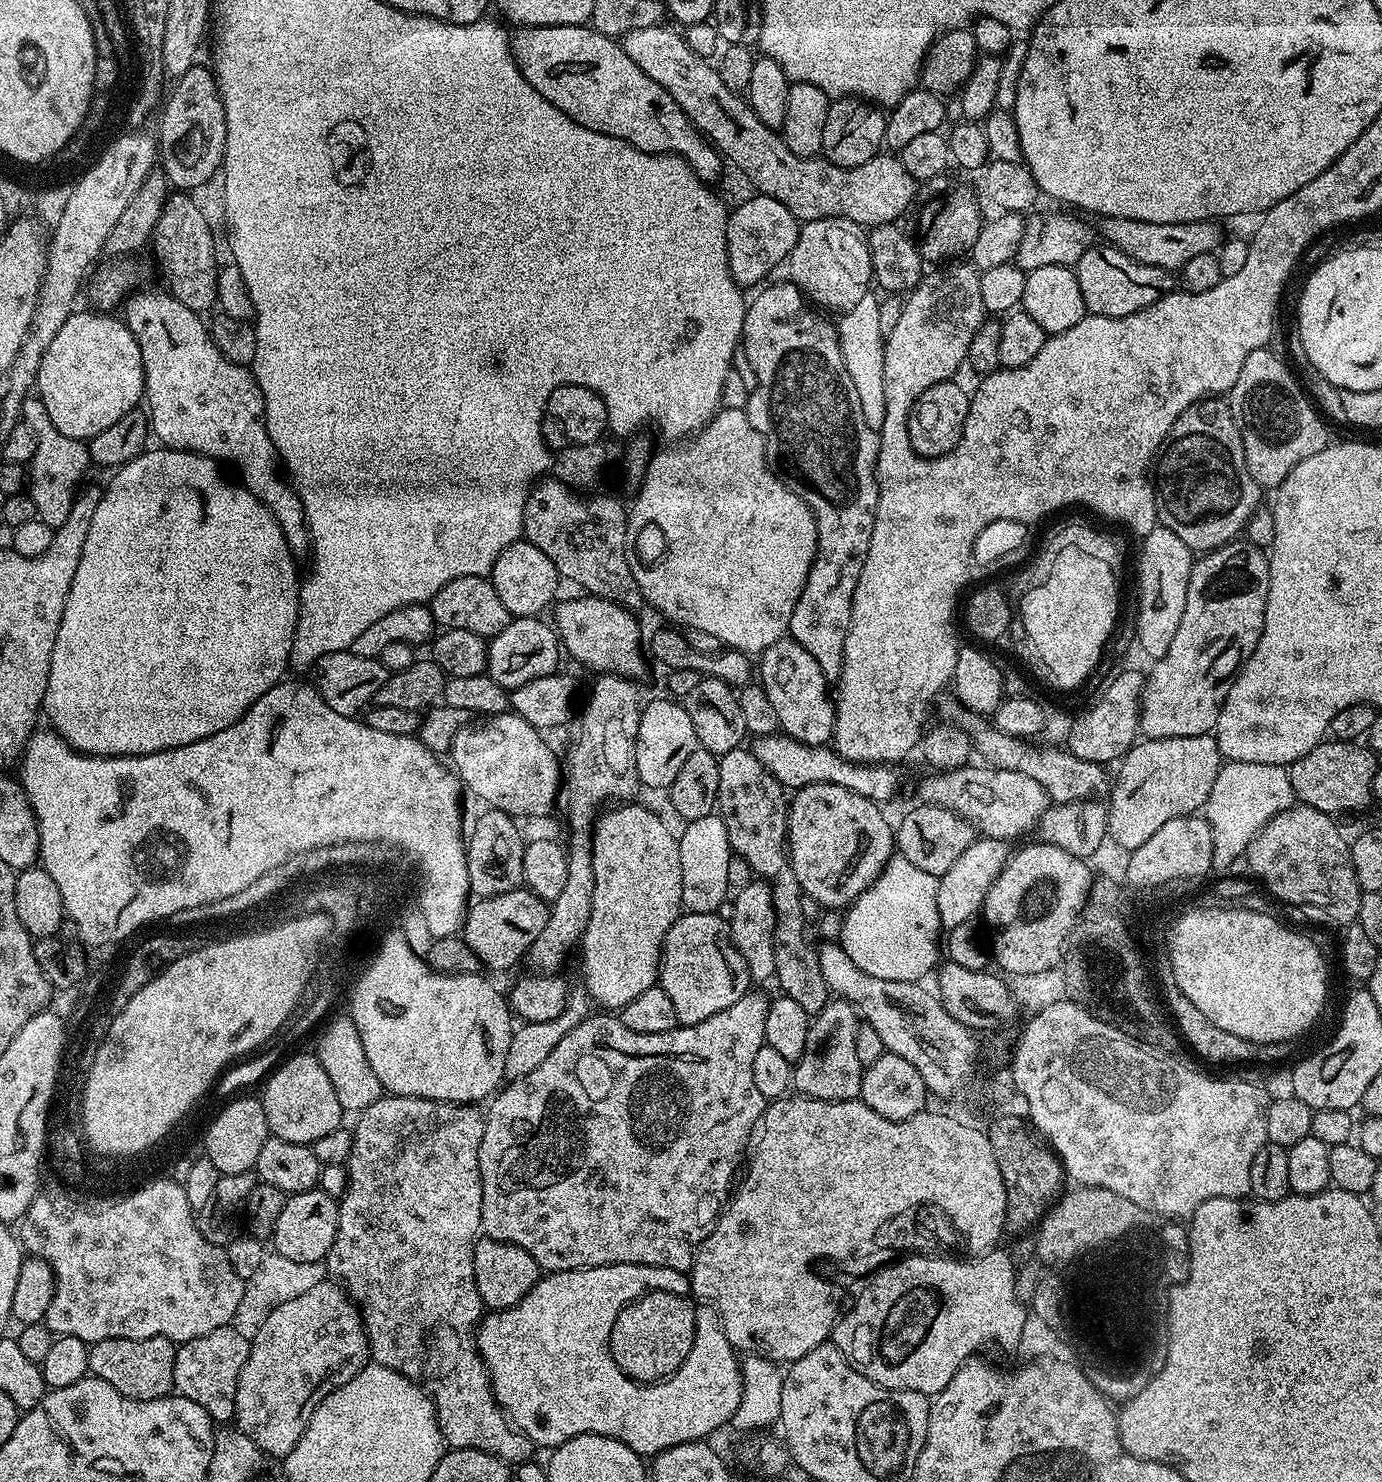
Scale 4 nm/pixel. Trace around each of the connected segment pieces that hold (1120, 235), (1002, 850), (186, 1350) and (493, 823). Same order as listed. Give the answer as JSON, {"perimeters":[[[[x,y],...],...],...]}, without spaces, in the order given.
{"perimeters":[[[[1103,217],[1100,230],[1109,245],[1127,252],[1128,257],[1146,266],[1158,266],[1179,270],[1197,254],[1216,252],[1226,239],[1226,233],[1216,220],[1199,220],[1189,224],[1163,224],[1162,222],[1138,222],[1137,219]]],[[[978,838],[959,856],[958,862],[946,870],[946,874],[939,877],[938,886],[938,918],[941,929],[951,930],[962,926],[962,922],[981,915],[984,899],[998,874],[1006,866],[1010,855],[1009,845],[1002,840]]],[[[236,1326],[210,1330],[210,1334],[202,1334],[202,1338],[179,1345],[174,1358],[175,1391],[190,1398],[190,1402],[198,1402],[217,1425],[227,1425],[236,1414],[238,1374],[242,1374],[249,1354],[249,1337],[244,1337]]],[[[489,807],[472,824],[472,833],[466,836],[466,866],[470,874],[471,895],[476,898],[506,894],[510,890],[521,887],[522,858],[526,836],[520,833],[515,819],[503,812],[501,808]]]]}

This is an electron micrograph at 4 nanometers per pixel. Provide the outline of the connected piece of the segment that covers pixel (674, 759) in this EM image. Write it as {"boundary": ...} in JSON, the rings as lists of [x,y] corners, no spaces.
{"boundary":[[[675,699],[652,700],[640,709],[638,722],[638,738],[636,739],[636,765],[641,785],[648,788],[667,790],[672,787],[674,778],[678,778],[678,770],[682,770],[686,758],[694,754],[698,746],[694,734],[694,722],[690,722],[690,714],[683,703]]]}

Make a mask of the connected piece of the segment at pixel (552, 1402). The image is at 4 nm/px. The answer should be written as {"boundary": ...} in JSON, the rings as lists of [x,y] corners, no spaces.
{"boundary":[[[611,1264],[610,1266],[598,1266],[597,1268],[571,1268],[565,1272],[549,1272],[541,1275],[541,1278],[531,1290],[524,1295],[514,1306],[492,1310],[481,1319],[475,1334],[476,1348],[480,1351],[482,1362],[488,1368],[488,1377],[492,1380],[492,1392],[496,1395],[496,1401],[500,1408],[508,1415],[514,1427],[522,1430],[532,1439],[533,1445],[540,1444],[547,1450],[555,1450],[561,1444],[575,1436],[609,1436],[634,1450],[642,1458],[655,1458],[659,1452],[670,1450],[679,1444],[704,1440],[708,1438],[715,1428],[727,1425],[733,1414],[738,1410],[739,1400],[743,1392],[743,1374],[741,1372],[741,1361],[738,1359],[737,1349],[726,1338],[723,1328],[720,1327],[720,1317],[717,1316],[715,1308],[711,1306],[697,1307],[696,1313],[700,1319],[700,1340],[696,1340],[696,1352],[692,1352],[692,1360],[684,1364],[684,1372],[672,1380],[672,1384],[664,1384],[664,1388],[657,1386],[651,1388],[648,1384],[642,1384],[632,1379],[627,1371],[623,1372],[621,1361],[615,1360],[610,1354],[610,1326],[614,1326],[614,1317],[618,1315],[620,1304],[628,1300],[628,1296],[636,1296],[640,1288],[652,1288],[658,1283],[658,1269],[645,1264]]]}

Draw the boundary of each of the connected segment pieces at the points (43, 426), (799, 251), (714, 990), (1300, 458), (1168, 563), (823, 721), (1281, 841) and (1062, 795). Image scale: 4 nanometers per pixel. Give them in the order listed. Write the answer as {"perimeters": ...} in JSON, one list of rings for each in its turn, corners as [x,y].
{"perimeters":[[[[31,394],[25,399],[21,414],[22,422],[36,439],[36,449],[26,468],[26,488],[36,507],[36,519],[56,529],[62,526],[62,522],[66,522],[72,504],[76,501],[78,489],[85,483],[84,475],[90,469],[88,446],[83,440],[66,438],[66,434],[62,434],[54,426],[54,422],[50,422],[39,395]]],[[[849,219],[805,221],[788,259],[791,281],[812,301],[845,312],[853,309],[872,286],[872,259],[865,229]]],[[[685,911],[666,934],[658,984],[674,1002],[677,1025],[706,1022],[706,1018],[714,1018],[714,1014],[726,1010],[750,991],[748,967],[732,941],[729,921],[721,916],[715,912]]],[[[1267,347],[1254,350],[1242,370],[1238,382],[1226,393],[1226,399],[1234,422],[1240,431],[1246,466],[1256,483],[1264,490],[1275,490],[1298,466],[1314,454],[1328,447],[1328,428],[1304,397],[1298,381],[1292,372]]],[[[1163,526],[1150,530],[1150,534],[1142,537],[1139,543],[1140,557],[1136,560],[1136,588],[1140,593],[1137,594],[1136,600],[1140,603],[1140,613],[1136,616],[1137,642],[1135,643],[1143,655],[1145,652],[1146,655],[1152,656],[1151,658],[1159,658],[1162,654],[1166,654],[1166,650],[1170,650],[1170,642],[1178,631],[1179,624],[1182,623],[1182,614],[1186,611],[1186,586],[1190,586],[1190,570],[1194,563],[1194,553],[1186,546],[1186,542],[1182,542],[1182,538],[1178,538],[1178,534],[1174,534],[1174,530]]],[[[785,638],[774,642],[758,656],[758,682],[770,697],[778,714],[779,731],[793,736],[803,744],[824,746],[831,741],[836,721],[834,700],[830,695],[830,681],[822,674],[822,666],[797,640]]],[[[1297,803],[1266,822],[1248,846],[1248,868],[1268,887],[1272,896],[1288,904],[1328,908],[1332,924],[1347,926],[1356,920],[1360,905],[1360,883],[1354,874],[1352,849],[1344,841],[1333,817],[1322,810]]],[[[975,714],[967,717],[966,731],[972,737],[972,746],[977,757],[985,765],[993,768],[1005,768],[1010,771],[1018,771],[1019,774],[1026,774],[1029,778],[1040,783],[1048,792],[1051,801],[1058,804],[1070,804],[1073,802],[1088,802],[1093,798],[1100,798],[1100,795],[1107,793],[1110,788],[1110,776],[1106,773],[1105,765],[1086,762],[1075,756],[1073,752],[1060,748],[1035,748],[1035,743],[1019,736],[1002,734],[987,719]]]]}

